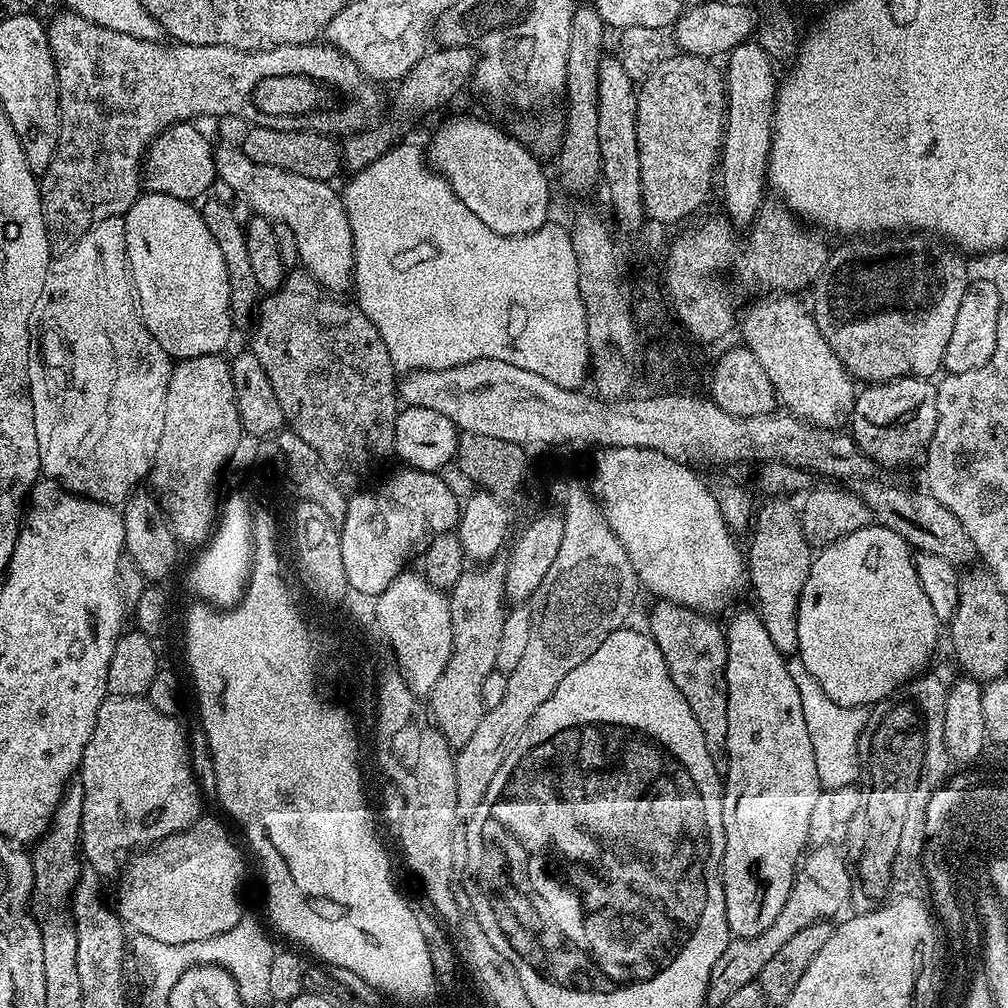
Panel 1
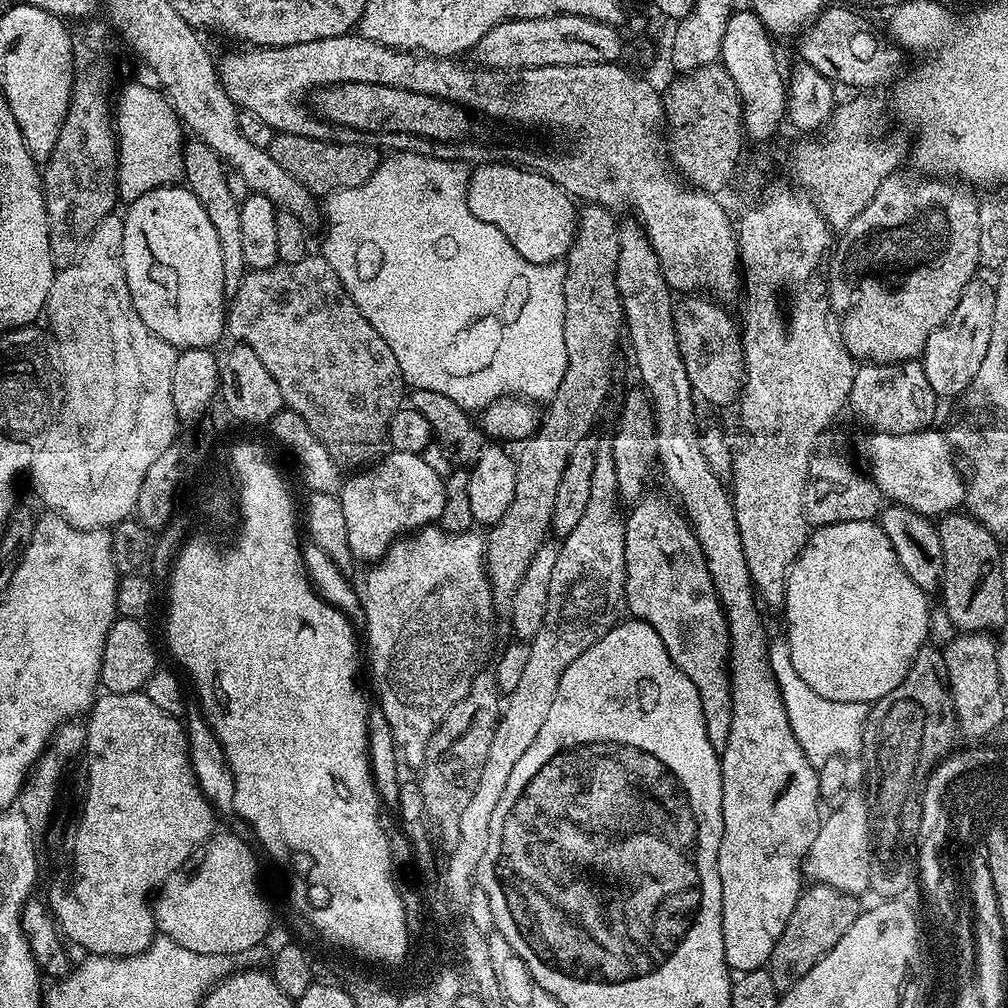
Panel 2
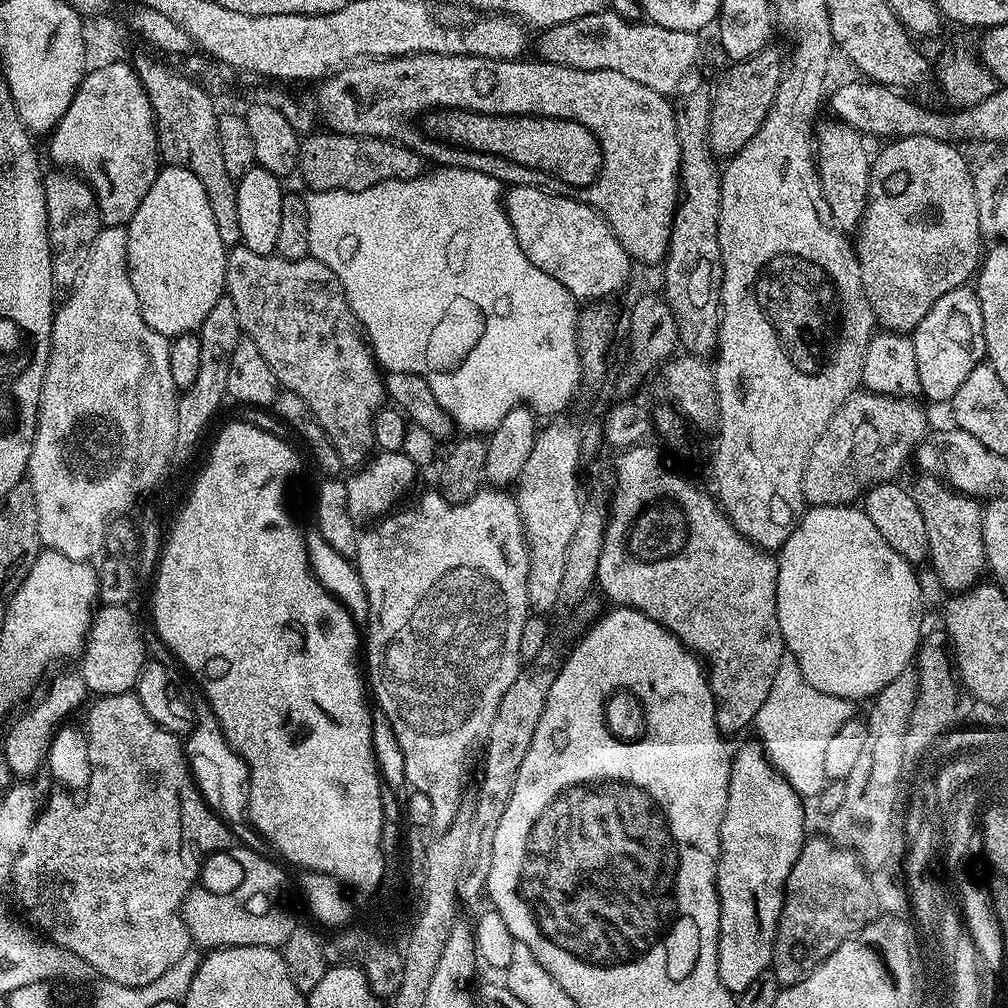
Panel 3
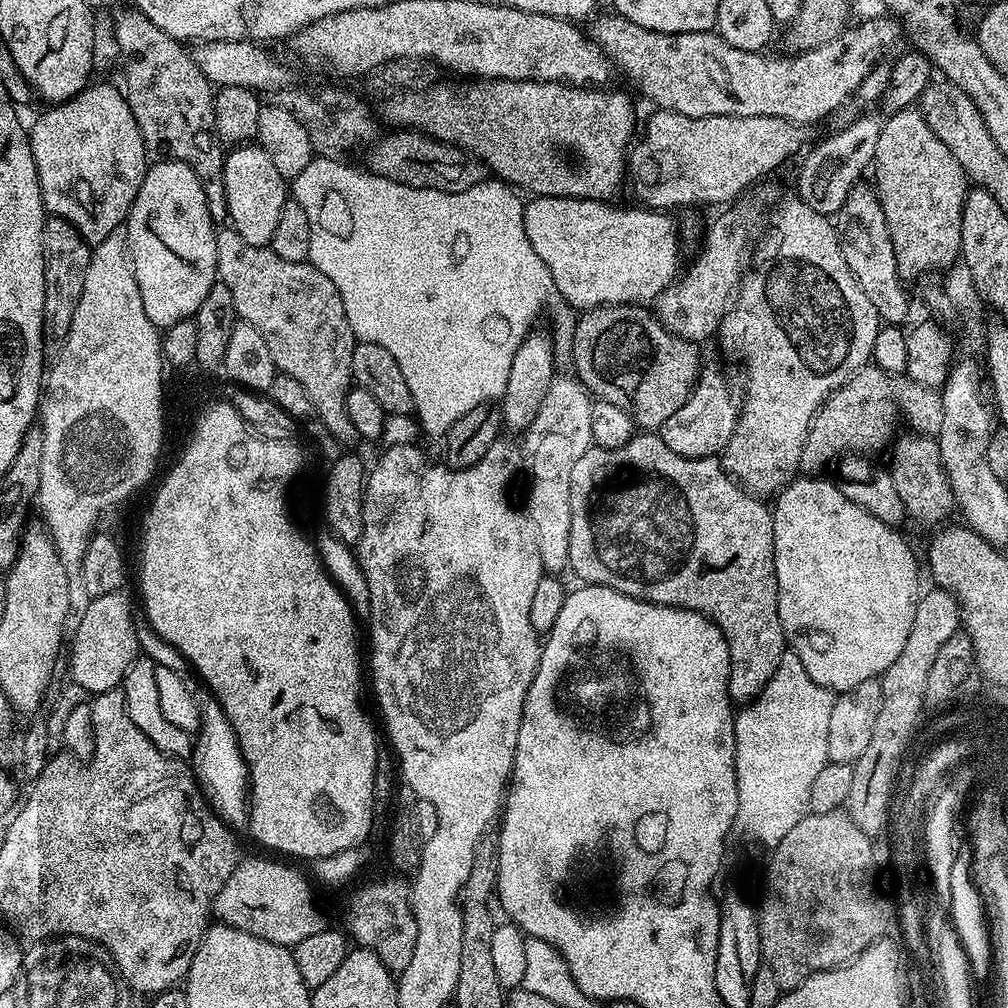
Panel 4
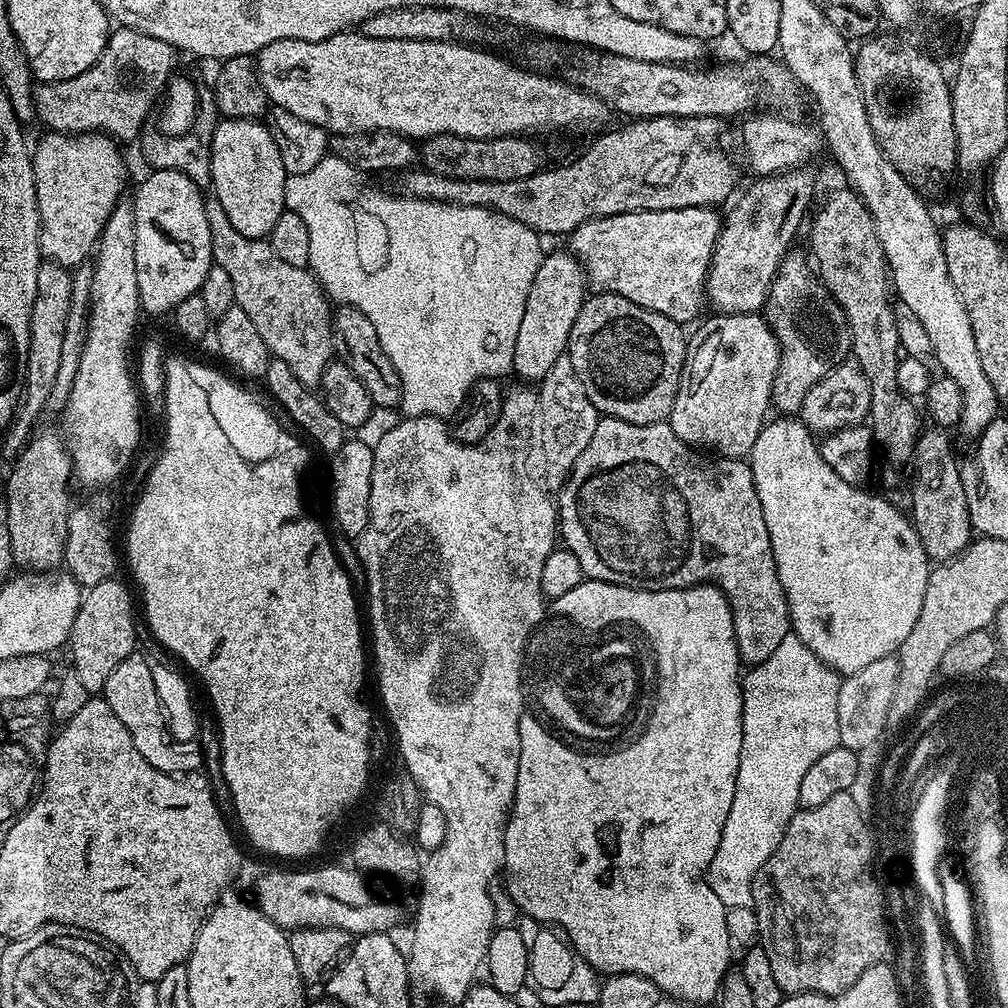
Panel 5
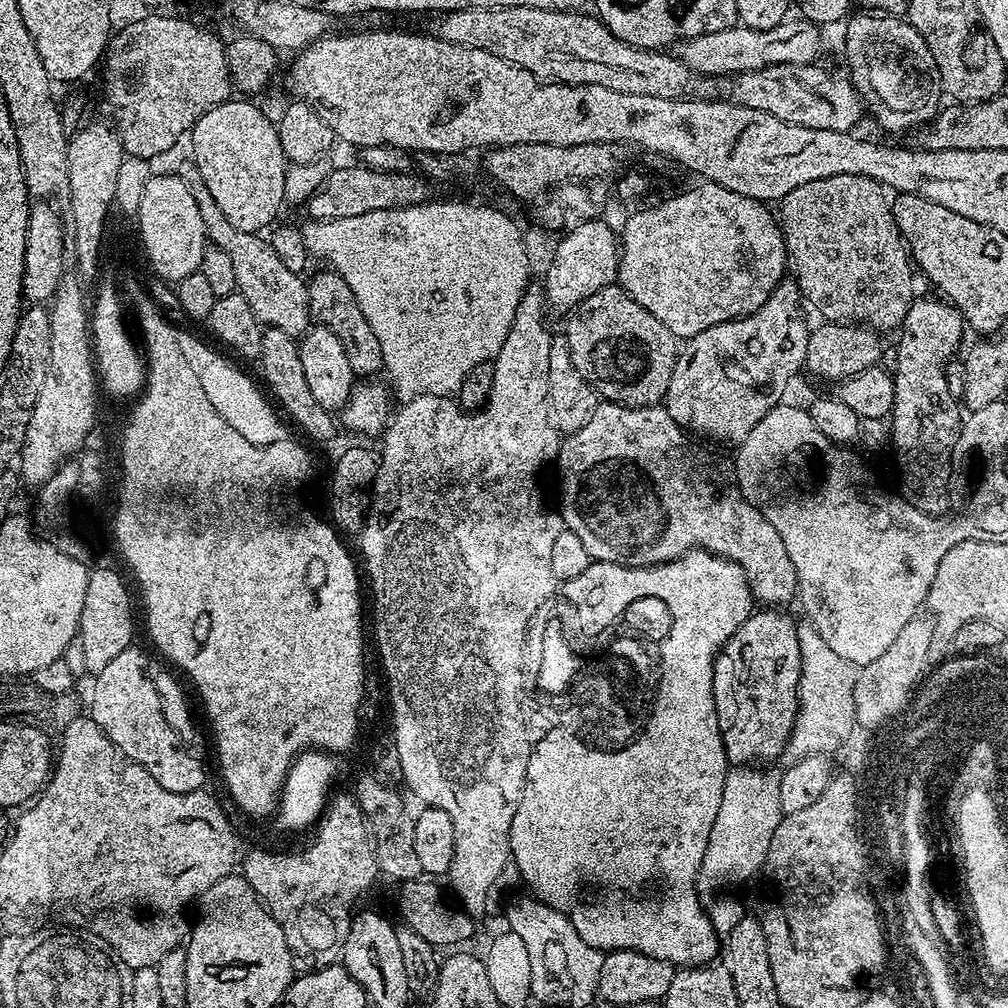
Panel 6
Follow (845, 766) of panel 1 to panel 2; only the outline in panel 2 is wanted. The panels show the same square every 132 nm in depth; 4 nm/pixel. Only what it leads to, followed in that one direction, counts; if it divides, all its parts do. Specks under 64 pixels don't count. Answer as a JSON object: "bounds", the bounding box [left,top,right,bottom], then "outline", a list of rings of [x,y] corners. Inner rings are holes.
{"bounds":[768,635,866,766],"outline":[[[773,635],[769,639],[768,661],[778,682],[782,702],[786,706],[786,718],[790,718],[790,730],[794,730],[794,738],[798,746],[802,746],[808,761],[819,766],[826,762],[826,758],[853,758],[852,756],[856,755],[859,757],[864,747],[866,706],[858,702],[830,702],[830,698],[822,698],[822,694],[810,690],[810,686],[802,682],[798,670],[794,670],[794,662],[790,662],[787,635]]]}

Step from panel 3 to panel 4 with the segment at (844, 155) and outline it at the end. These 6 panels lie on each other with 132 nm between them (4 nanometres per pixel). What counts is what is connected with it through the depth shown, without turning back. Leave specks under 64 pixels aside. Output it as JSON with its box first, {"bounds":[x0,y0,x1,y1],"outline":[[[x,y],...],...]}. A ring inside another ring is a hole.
{"bounds":[836,184,910,325],"outline":[[[857,184],[851,189],[836,215],[836,229],[846,264],[865,291],[866,298],[870,299],[878,310],[881,321],[887,325],[903,325],[910,304],[904,290],[905,285],[897,272],[897,256],[894,254],[893,242],[888,236],[885,212],[873,187]]]}

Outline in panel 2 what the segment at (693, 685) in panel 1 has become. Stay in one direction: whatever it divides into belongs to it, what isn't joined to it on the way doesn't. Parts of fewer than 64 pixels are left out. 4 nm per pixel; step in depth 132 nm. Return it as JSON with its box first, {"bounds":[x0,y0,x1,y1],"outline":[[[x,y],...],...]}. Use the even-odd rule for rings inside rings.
{"bounds":[624,494,732,754],"outline":[[[648,494],[631,509],[632,513],[627,513],[624,521],[624,602],[635,619],[645,620],[656,631],[674,666],[694,682],[698,699],[702,701],[706,738],[710,738],[710,746],[719,754],[730,738],[732,717],[728,623],[704,561],[702,546],[681,509],[669,500]]]}

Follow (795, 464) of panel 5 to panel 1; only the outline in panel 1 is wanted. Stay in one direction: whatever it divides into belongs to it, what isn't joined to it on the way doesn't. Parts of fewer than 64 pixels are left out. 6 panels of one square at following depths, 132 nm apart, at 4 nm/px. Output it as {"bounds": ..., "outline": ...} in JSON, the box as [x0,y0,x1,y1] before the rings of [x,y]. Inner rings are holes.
{"bounds":[798,522,938,708],"outline":[[[873,522],[862,530],[854,530],[854,534],[846,534],[846,538],[838,538],[838,542],[827,544],[825,548],[815,553],[810,574],[806,578],[806,586],[802,586],[802,594],[798,602],[798,658],[816,679],[818,686],[822,686],[822,690],[826,690],[830,698],[834,698],[834,702],[847,708],[875,706],[897,689],[903,688],[929,663],[938,635],[936,628],[938,628],[938,621],[934,618],[934,609],[922,590],[922,582],[918,582],[913,549],[901,536],[894,534],[894,530],[886,530],[880,524]]]}

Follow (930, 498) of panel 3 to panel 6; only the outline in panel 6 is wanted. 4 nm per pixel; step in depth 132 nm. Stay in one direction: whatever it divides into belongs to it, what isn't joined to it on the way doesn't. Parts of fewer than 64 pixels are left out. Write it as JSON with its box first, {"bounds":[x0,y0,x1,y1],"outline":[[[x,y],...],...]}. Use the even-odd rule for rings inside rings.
{"bounds":[778,174,914,334],"outline":[[[834,174],[830,178],[818,178],[814,182],[806,182],[794,190],[790,190],[790,194],[786,194],[778,202],[778,223],[784,235],[784,248],[788,252],[791,275],[794,277],[796,285],[800,288],[801,297],[807,303],[809,300],[824,315],[821,317],[825,321],[834,324],[859,324],[873,329],[877,333],[885,334],[884,332],[890,331],[891,328],[893,330],[899,329],[903,319],[906,318],[907,311],[910,310],[914,299],[914,293],[912,293],[914,264],[904,243],[904,237],[900,235],[900,227],[896,224],[896,215],[892,213],[892,204],[884,195],[886,195],[884,185],[874,182],[870,178],[859,176],[858,174]]]}

